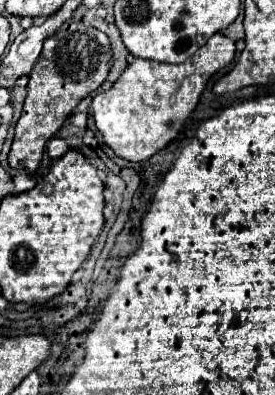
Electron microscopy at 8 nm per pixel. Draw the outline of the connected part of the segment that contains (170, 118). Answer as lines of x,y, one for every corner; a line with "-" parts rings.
213,34
189,60
181,64
163,64
155,60
133,58
119,80
107,90
97,92
91,112
103,142
123,160
143,162
165,148
181,130
187,116
195,110
207,80
235,58
235,42
223,34

